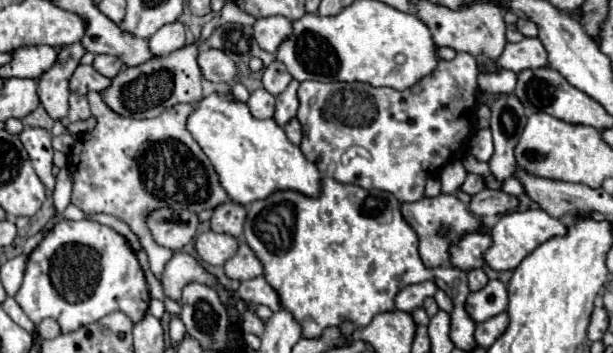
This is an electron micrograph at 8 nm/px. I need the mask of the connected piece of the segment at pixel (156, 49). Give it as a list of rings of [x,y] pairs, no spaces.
[[[172,22],[172,24],[166,24],[162,26],[150,40],[150,50],[154,54],[170,54],[178,48],[182,48],[186,44],[186,34],[184,34],[184,26],[180,22]]]

